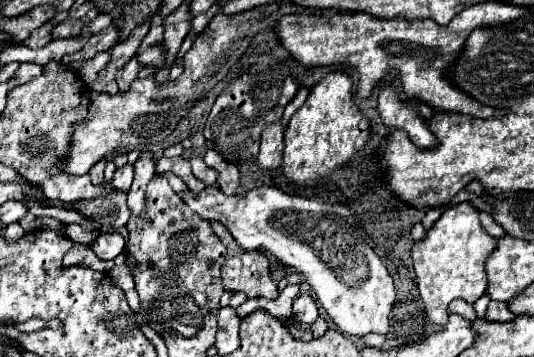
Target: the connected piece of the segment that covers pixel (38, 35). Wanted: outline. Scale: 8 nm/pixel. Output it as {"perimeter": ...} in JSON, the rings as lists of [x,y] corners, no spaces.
{"perimeter":[[[47,23],[43,27],[39,27],[35,33],[31,33],[31,37],[27,41],[23,41],[25,47],[31,47],[31,49],[39,49],[39,47],[45,47],[47,43],[53,41],[51,37],[51,31],[53,31],[53,25]]]}

